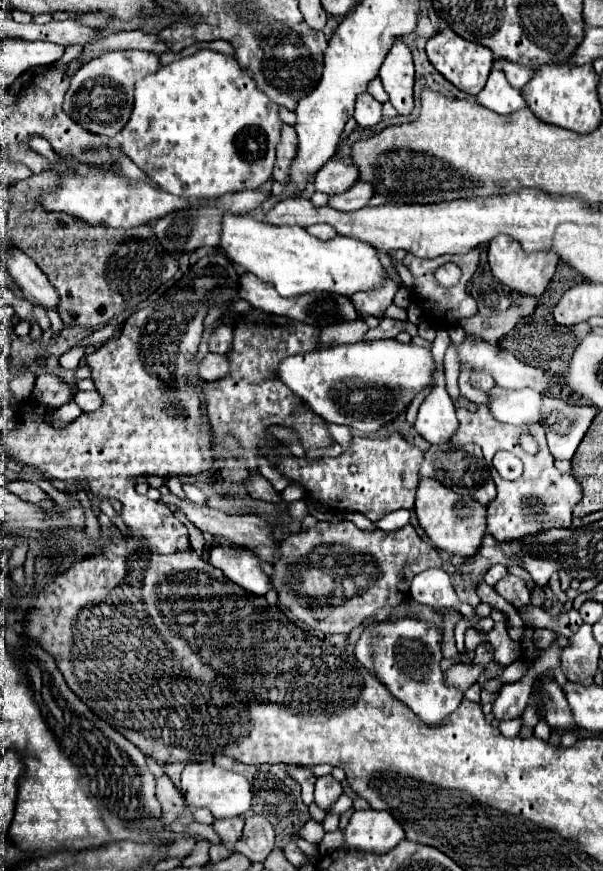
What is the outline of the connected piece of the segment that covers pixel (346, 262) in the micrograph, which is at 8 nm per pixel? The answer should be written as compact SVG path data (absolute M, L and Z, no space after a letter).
M225 216L221 230L225 254L243 270L271 282L281 296L295 296L315 290L327 290L341 296L367 292L383 284L383 264L377 250L357 238L337 234L333 240L319 240L301 226L269 226L253 216Z

